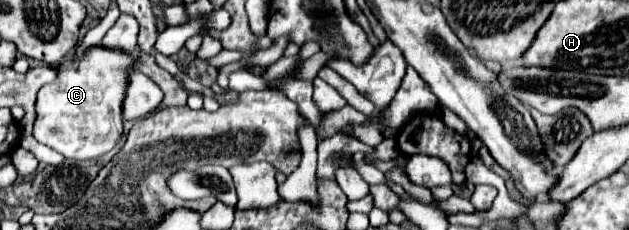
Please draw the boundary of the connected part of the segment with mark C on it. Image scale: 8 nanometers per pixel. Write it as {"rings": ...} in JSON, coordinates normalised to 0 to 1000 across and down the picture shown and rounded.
{"rings":[[[146,204],[130,257],[102,265],[92,291],[92,343],[79,370],[64,378],[57,430],[57,526],[54,604],[89,648],[105,691],[153,691],[169,674],[194,596],[194,430],[200,387],[203,309],[210,300],[213,239],[194,239],[191,222],[175,222],[165,204]]]}

